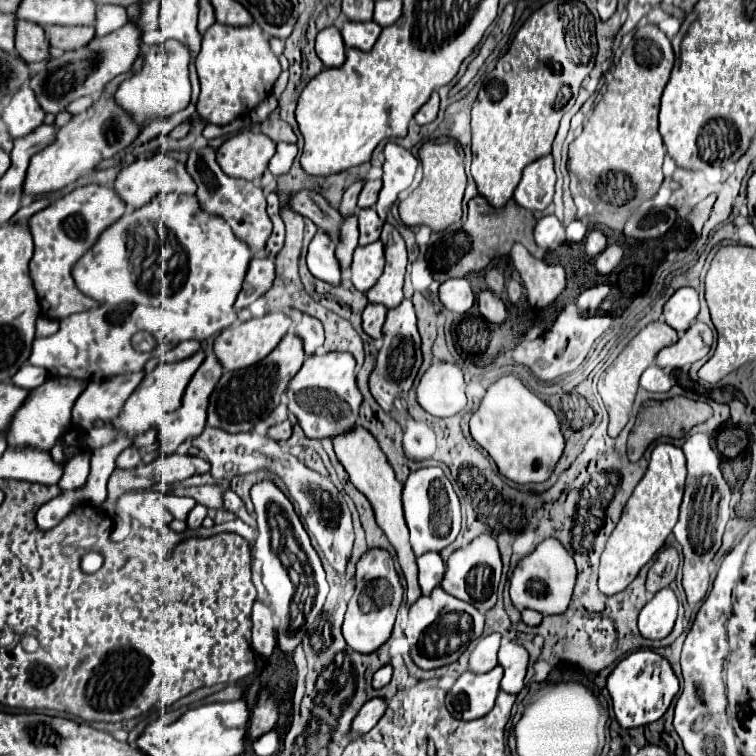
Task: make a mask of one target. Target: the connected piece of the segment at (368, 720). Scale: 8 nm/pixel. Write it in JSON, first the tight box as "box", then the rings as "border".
{"box":[350,698,384,734],"border":[[[372,698],[370,702],[366,702],[358,716],[352,720],[352,726],[350,726],[350,734],[366,734],[368,730],[372,730],[376,726],[376,722],[380,720],[380,716],[384,714],[384,700],[382,698]]]}

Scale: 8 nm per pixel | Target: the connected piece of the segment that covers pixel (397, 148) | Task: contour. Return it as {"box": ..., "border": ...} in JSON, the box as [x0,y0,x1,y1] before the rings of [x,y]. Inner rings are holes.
{"box":[376,142,418,220],"border":[[[388,142],[384,148],[384,186],[380,190],[380,198],[376,202],[376,212],[378,216],[384,220],[384,208],[390,208],[396,200],[398,194],[406,188],[410,188],[416,168],[418,168],[418,160],[400,144],[396,142]]]}

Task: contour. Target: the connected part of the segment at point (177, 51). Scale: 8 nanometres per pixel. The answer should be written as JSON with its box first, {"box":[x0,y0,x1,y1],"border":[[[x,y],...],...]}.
{"box":[116,40,190,126],"border":[[[164,40],[158,46],[152,46],[146,56],[142,68],[124,80],[116,90],[116,102],[132,114],[138,124],[148,126],[160,116],[170,116],[178,110],[184,110],[190,102],[190,78],[188,78],[190,52],[184,44],[176,40]]]}

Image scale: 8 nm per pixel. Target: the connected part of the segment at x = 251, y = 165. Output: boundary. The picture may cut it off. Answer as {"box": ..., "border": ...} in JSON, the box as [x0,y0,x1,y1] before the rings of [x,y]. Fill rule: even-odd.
{"box":[216,130,276,180],"border":[[[242,130],[230,136],[216,150],[216,162],[228,176],[256,180],[268,168],[268,162],[274,156],[274,152],[276,142],[270,136],[262,132]]]}

